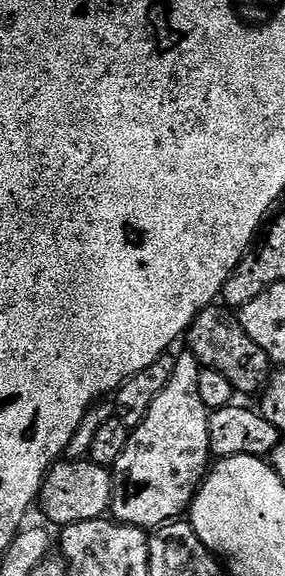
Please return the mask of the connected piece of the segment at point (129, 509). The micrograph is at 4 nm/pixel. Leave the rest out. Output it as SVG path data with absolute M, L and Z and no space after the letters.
M191 353L176 355L174 377L154 397L150 413L142 425L131 428L128 448L110 469L112 506L110 515L117 523L129 523L145 529L159 529L181 518L189 510L200 484L209 470L212 446L208 428L208 407L198 397L200 363Z

